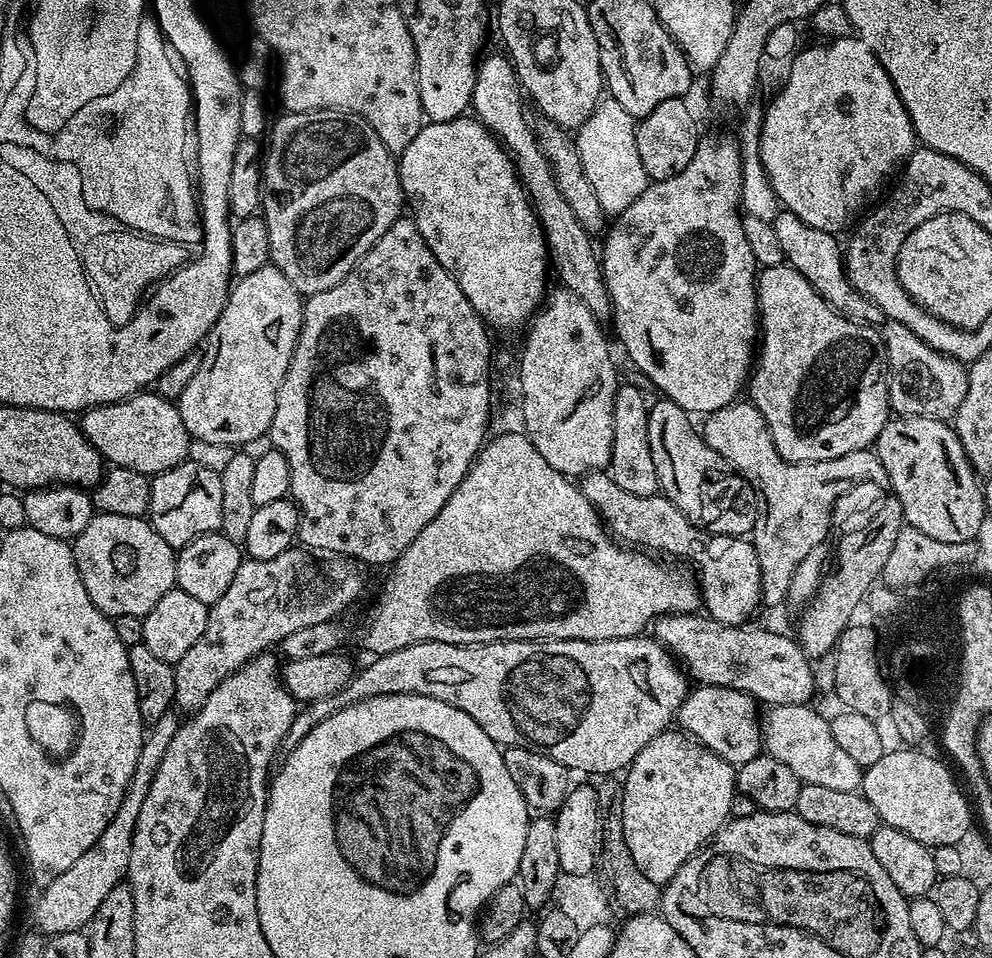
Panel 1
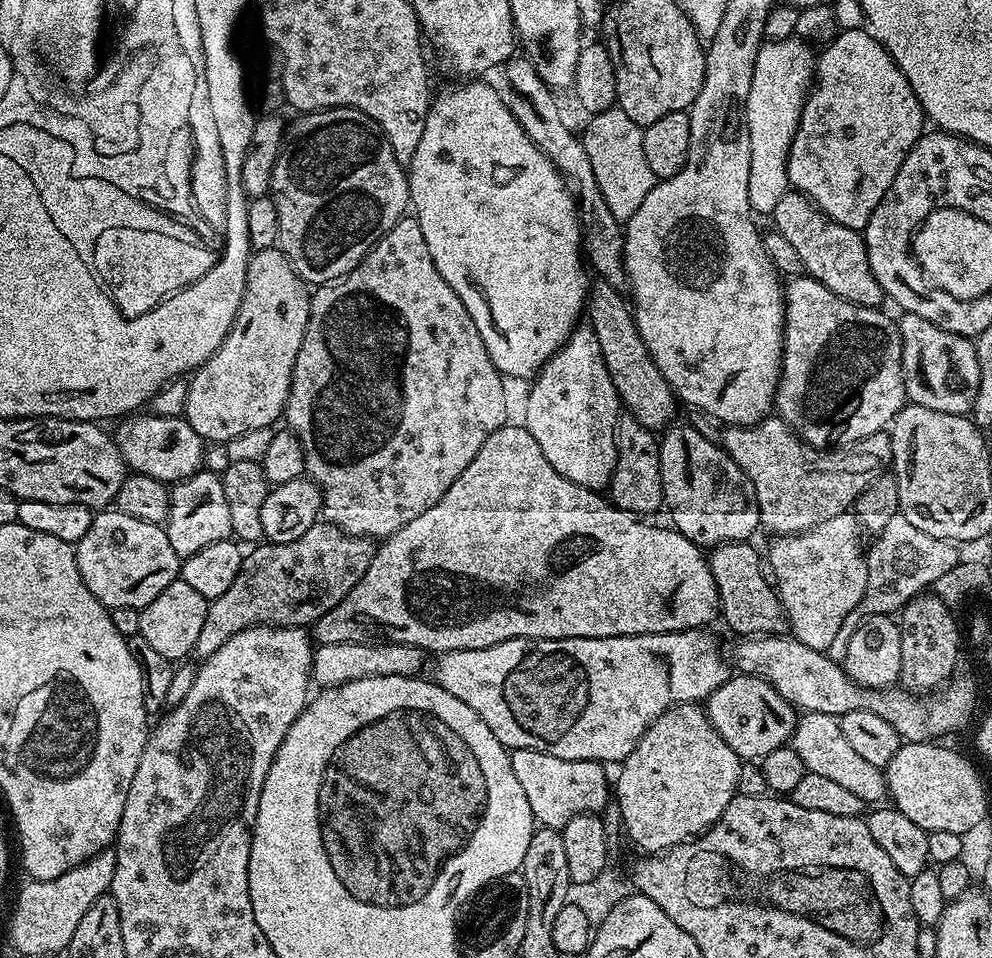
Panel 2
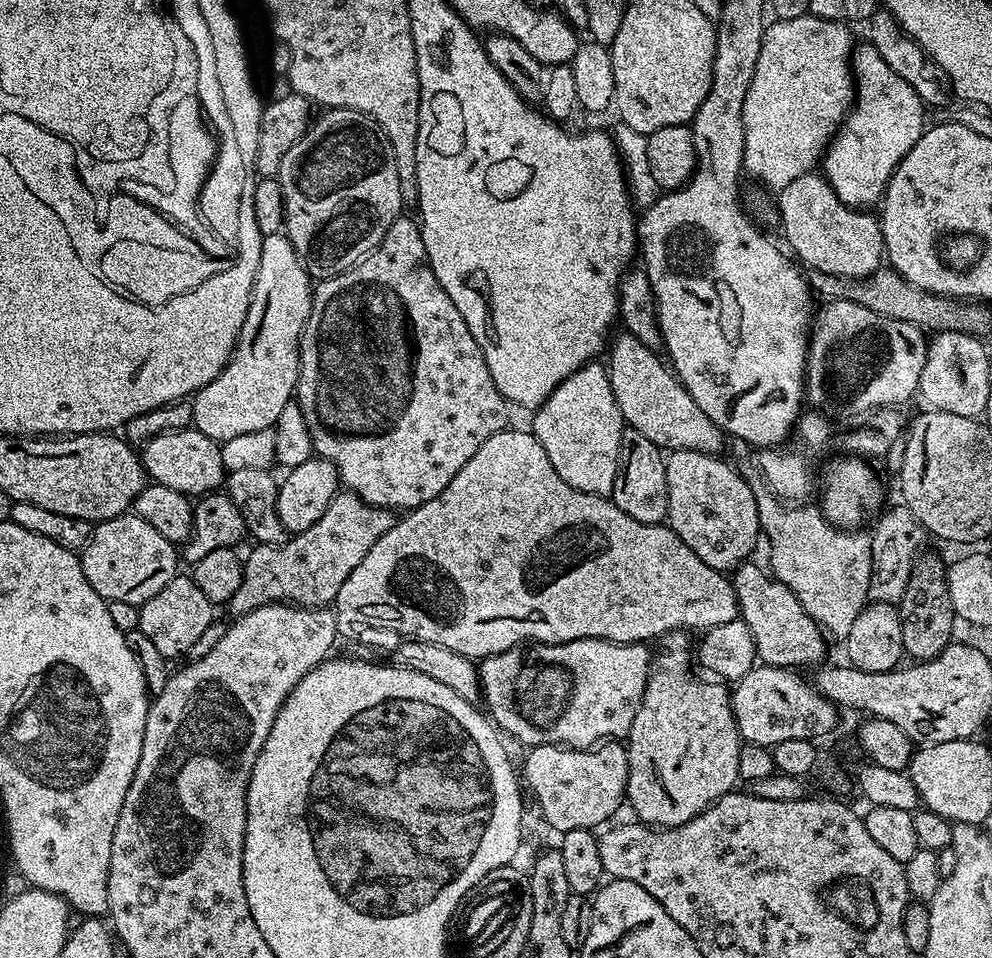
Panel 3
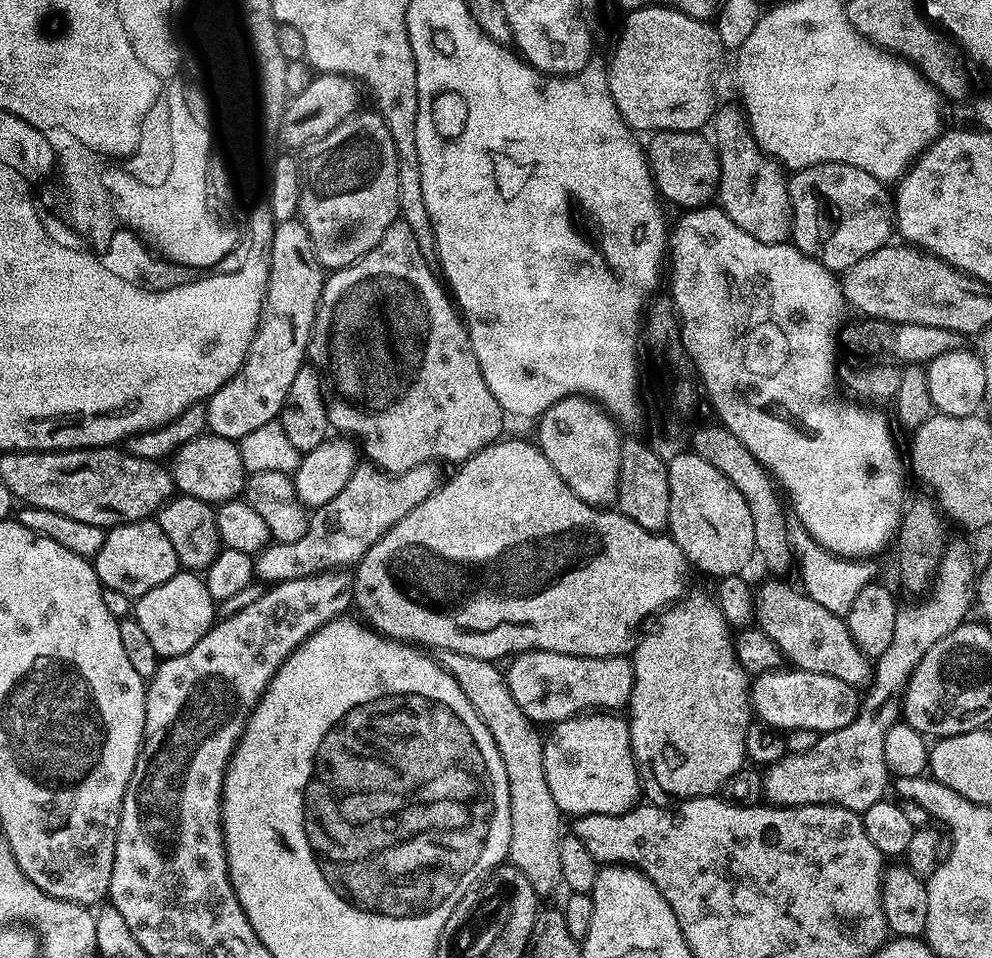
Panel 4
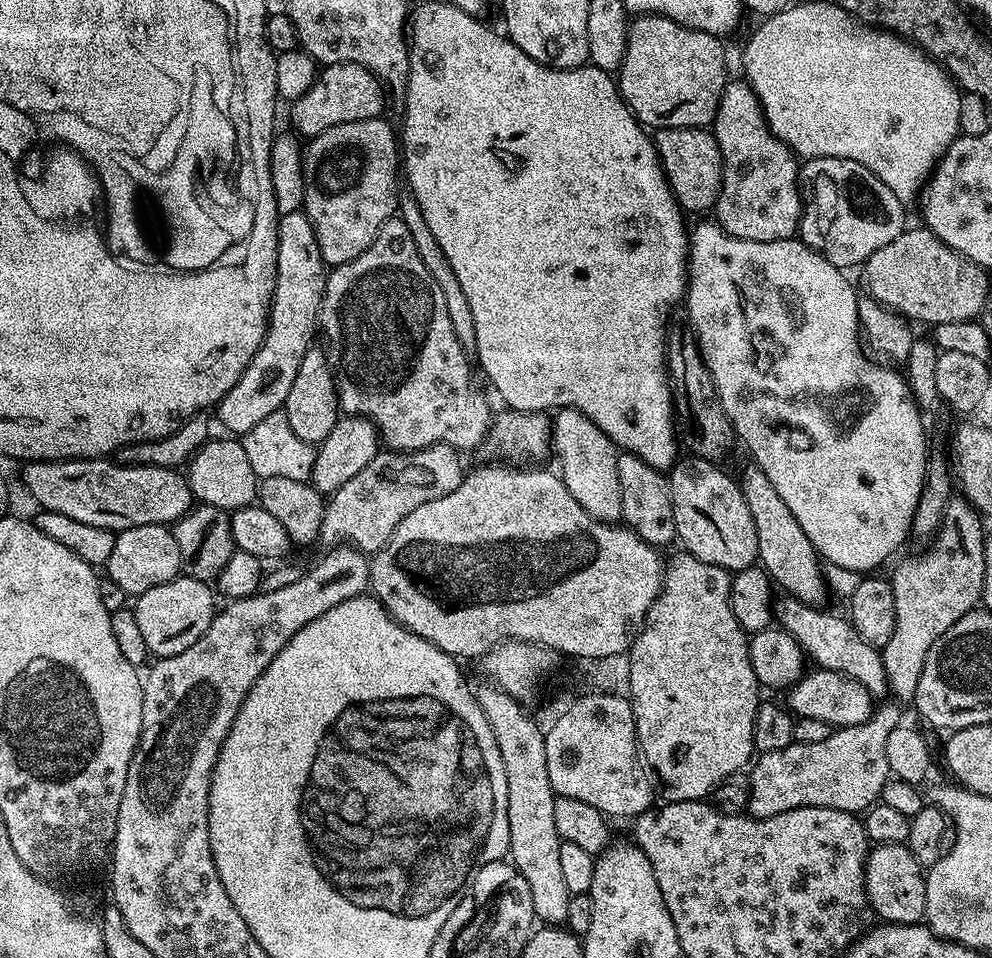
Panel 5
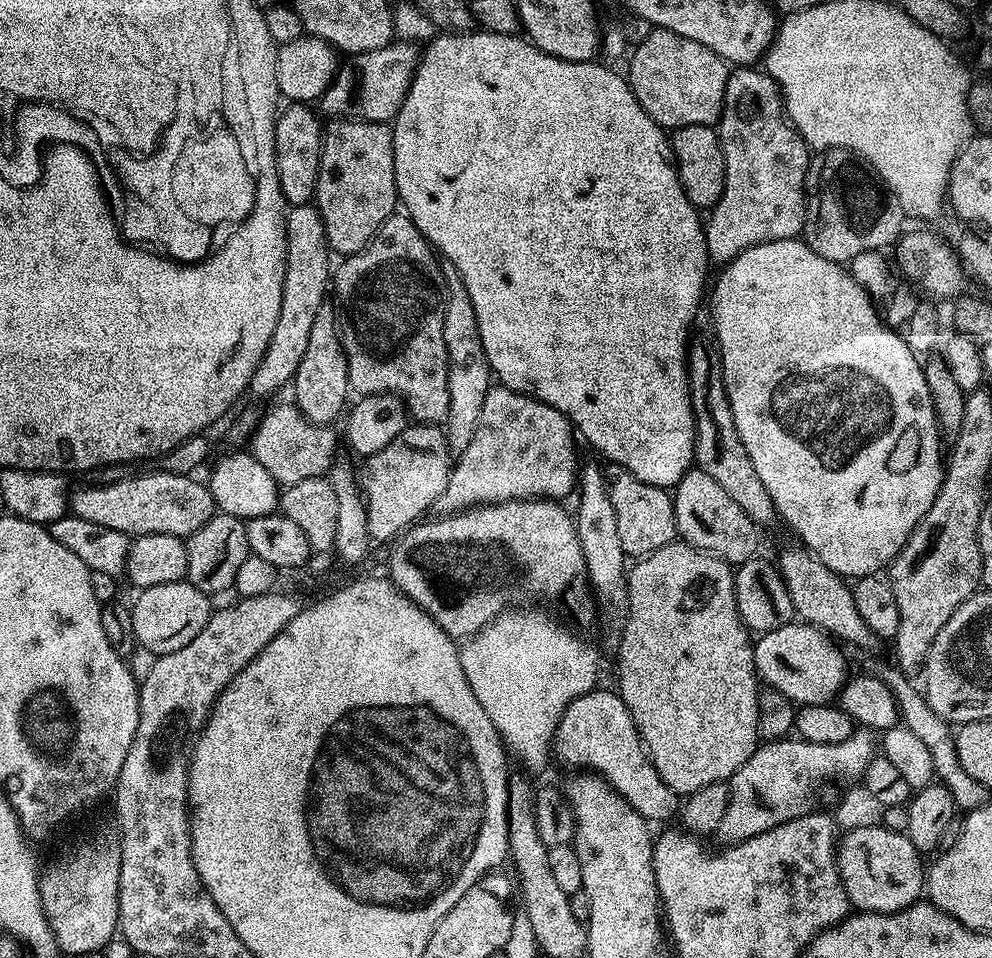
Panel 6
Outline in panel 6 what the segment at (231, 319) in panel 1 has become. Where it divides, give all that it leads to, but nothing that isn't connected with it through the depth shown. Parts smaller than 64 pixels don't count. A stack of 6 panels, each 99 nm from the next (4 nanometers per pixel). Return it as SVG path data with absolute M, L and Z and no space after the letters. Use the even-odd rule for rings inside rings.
M315 203L297 204L286 212L286 274L282 286L282 310L278 310L278 326L274 326L274 338L266 346L264 361L254 370L250 385L251 395L272 396L279 388L287 389L296 378L298 362L306 354L310 342L310 329L318 315L318 306L326 302L330 292L330 249L322 214Z

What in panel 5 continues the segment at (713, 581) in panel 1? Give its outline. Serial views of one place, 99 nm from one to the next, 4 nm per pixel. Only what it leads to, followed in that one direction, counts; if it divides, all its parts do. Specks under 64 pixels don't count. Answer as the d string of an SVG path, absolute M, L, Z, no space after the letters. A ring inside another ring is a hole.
M787 594L781 595L774 604L774 616L779 627L789 632L798 642L798 646L804 651L805 657L812 660L817 669L825 672L837 672L843 676L854 678L854 682L862 682L866 690L873 698L884 698L889 695L890 689L884 658L881 649L870 646L862 634L852 624L851 619L843 615L835 616L832 612L823 612L823 607L806 602L798 602L798 598Z

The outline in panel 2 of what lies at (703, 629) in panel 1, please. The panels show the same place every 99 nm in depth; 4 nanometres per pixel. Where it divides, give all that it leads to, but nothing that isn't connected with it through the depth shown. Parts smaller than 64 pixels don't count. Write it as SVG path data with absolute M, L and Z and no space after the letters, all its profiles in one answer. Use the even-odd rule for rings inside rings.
M773 634L770 636L750 636L747 638L740 638L735 641L736 649L733 650L732 656L730 652L730 660L734 665L737 673L746 676L757 676L763 680L767 680L770 686L774 686L774 690L778 690L778 694L782 694L782 698L786 698L786 702L790 702L793 708L797 710L803 710L804 712L817 712L818 714L830 714L834 717L845 716L850 714L850 710L870 710L870 714L878 714L878 718L886 718L886 722L890 722L890 726L894 726L894 730L898 730L898 734L905 741L908 742L932 742L937 738L944 738L940 736L948 736L951 732L956 732L959 728L964 728L968 724L968 719L972 716L972 711L976 708L976 684L972 680L958 680L953 679L951 682L945 683L943 686L936 688L933 691L929 691L926 694L913 694L911 691L905 690L900 686L893 686L891 688L864 688L858 682L854 682L848 677L847 672L839 663L832 661L825 652L819 652L818 650L812 650L809 646L803 645L802 642L796 640L796 637L791 634Z

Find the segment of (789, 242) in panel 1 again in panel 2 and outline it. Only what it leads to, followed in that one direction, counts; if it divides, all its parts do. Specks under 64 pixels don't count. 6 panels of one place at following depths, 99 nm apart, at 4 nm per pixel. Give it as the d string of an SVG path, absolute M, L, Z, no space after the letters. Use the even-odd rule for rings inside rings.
M789 190L779 200L778 206L774 206L770 213L770 220L776 223L773 224L775 231L780 232L798 250L805 273L822 282L826 290L838 298L846 298L846 302L867 308L880 308L885 303L884 291L878 278L874 278L874 270L870 270L870 258L859 231L830 219L807 196L795 190Z

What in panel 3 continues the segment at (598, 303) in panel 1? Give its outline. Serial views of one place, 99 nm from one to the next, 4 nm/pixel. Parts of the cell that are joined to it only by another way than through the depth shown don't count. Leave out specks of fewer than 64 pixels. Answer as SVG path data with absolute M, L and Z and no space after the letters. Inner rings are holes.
M621 331L619 335L613 335L607 345L606 367L614 390L614 402L618 402L625 425L646 434L646 438L662 450L723 453L726 434L711 420L706 410L690 398L671 367L663 359L660 361L653 349L642 346L634 334Z

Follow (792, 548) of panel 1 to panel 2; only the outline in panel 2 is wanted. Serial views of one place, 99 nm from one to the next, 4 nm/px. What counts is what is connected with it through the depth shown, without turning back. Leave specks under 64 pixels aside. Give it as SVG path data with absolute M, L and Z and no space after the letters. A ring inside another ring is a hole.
M769 414L756 424L725 427L722 447L748 475L748 481L754 486L763 531L772 532L776 536L798 535L800 532L810 531L819 523L849 511L853 507L851 504L855 505L859 501L870 482L887 475L892 465L892 437L887 431L875 432L835 450L821 450L812 448L800 439L791 426L776 414Z

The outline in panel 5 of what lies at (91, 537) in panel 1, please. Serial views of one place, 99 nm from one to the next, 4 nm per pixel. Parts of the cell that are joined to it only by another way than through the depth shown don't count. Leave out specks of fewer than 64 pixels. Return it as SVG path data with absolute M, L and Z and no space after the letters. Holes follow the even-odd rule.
M163 524L134 526L116 533L114 550L110 550L106 571L107 579L122 586L128 598L140 596L146 590L154 590L154 586L162 586L162 582L170 582L175 576L181 575L178 542L174 542L171 527Z

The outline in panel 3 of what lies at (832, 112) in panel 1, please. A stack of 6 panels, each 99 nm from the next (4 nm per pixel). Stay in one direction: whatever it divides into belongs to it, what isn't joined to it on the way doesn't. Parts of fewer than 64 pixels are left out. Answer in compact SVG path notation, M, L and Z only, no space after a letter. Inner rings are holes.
M872 44L853 47L853 105L822 157L822 174L835 193L852 206L852 188L880 188L884 192L893 171L926 130L926 105L913 86L890 69Z

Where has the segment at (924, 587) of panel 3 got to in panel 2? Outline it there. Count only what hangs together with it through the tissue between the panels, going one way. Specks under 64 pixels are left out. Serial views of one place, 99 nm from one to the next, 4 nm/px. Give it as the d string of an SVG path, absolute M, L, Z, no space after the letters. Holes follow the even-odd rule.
M933 594L913 598L900 612L902 670L899 683L916 694L933 691L953 677L960 652L960 628L953 609Z

